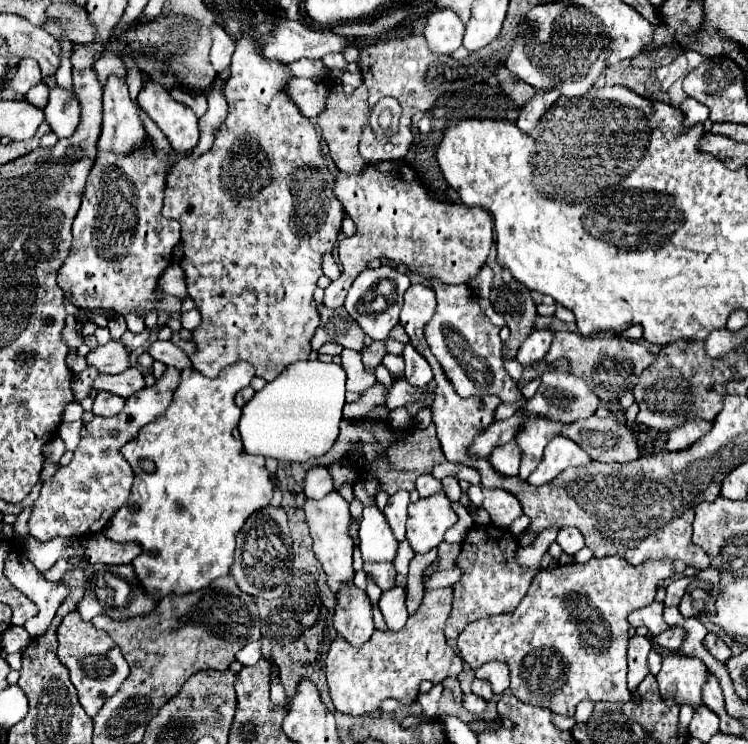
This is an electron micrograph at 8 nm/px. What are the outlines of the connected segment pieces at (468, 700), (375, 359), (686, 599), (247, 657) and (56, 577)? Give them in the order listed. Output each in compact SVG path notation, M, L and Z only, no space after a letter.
M473 692L463 694L463 708L471 714L479 714L487 708L487 702L483 702L483 698L477 698Z
M373 342L373 346L369 346L361 352L363 364L369 366L369 368L375 368L377 364L381 364L385 354L387 354L387 344L385 342Z
M687 591L683 598L681 599L681 602L679 604L679 611L684 617L693 617L695 615L699 615L701 611L696 610L691 603L691 591Z
M259 640L257 642L249 642L247 646L243 646L239 650L239 654L235 656L235 660L241 662L243 666L253 666L255 662L259 662L259 658L261 658L261 642Z
M60 558L51 570L42 573L42 576L47 580L58 582L67 571L74 568L75 567L68 562L68 558Z

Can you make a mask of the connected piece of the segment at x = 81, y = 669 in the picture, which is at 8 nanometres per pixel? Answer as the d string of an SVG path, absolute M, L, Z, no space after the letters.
M79 612L67 614L57 634L59 634L59 648L57 648L59 662L63 662L63 666L67 666L69 670L69 678L77 688L77 696L83 710L89 716L95 716L103 706L103 702L107 700L107 696L115 694L123 684L123 680L129 676L129 666L121 654L121 648L107 632L95 628L91 622L81 620Z

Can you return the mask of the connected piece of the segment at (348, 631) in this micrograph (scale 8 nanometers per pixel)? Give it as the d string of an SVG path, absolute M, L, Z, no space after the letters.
M349 584L343 586L337 602L339 604L335 608L333 628L351 646L363 646L375 632L371 602L367 594L361 592L355 584Z

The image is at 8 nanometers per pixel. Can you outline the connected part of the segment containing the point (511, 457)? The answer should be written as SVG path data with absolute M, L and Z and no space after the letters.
M509 442L503 446L497 446L491 456L489 462L493 464L493 468L503 474L503 476L517 476L519 470L519 462L521 462L521 450L517 446L517 442Z

